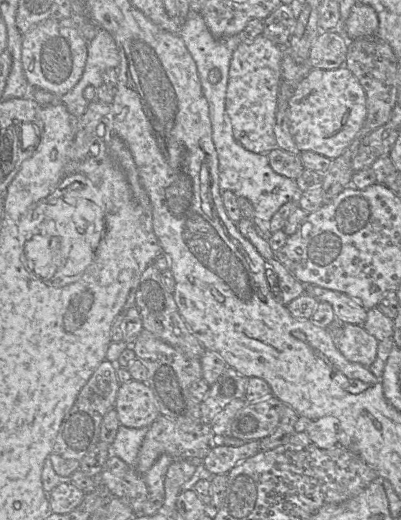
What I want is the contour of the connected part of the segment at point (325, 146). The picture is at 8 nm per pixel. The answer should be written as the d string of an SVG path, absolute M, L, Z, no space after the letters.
M346 67L333 70L311 68L289 99L287 117L290 133L300 152L312 151L335 159L356 138L367 115L366 93Z

